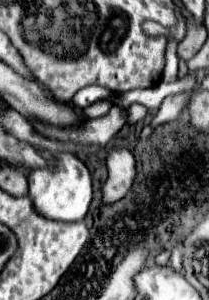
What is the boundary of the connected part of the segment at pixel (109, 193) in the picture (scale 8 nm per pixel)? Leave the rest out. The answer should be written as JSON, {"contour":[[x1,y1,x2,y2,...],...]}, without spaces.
{"contour":[[119,147,111,149,107,157,107,169,109,169,109,177,101,187,101,201,105,205,111,205,123,199,133,187,137,169,135,169,135,159,131,151,119,149]]}

